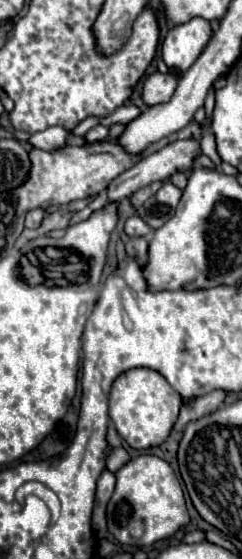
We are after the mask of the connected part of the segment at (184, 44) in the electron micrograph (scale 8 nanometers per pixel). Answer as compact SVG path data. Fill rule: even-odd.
M191 19L187 23L175 25L167 37L163 39L161 51L163 51L163 61L171 69L187 71L195 59L201 55L205 45L209 43L213 31L207 19Z

